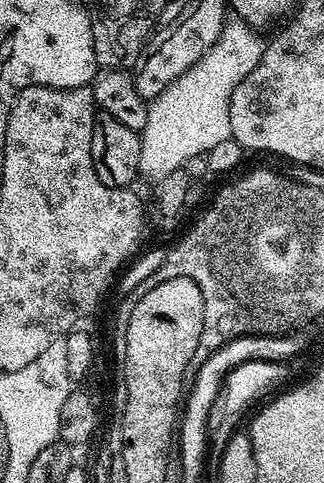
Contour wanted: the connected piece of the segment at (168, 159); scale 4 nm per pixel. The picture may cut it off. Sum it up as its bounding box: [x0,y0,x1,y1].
[139,19,265,183]

